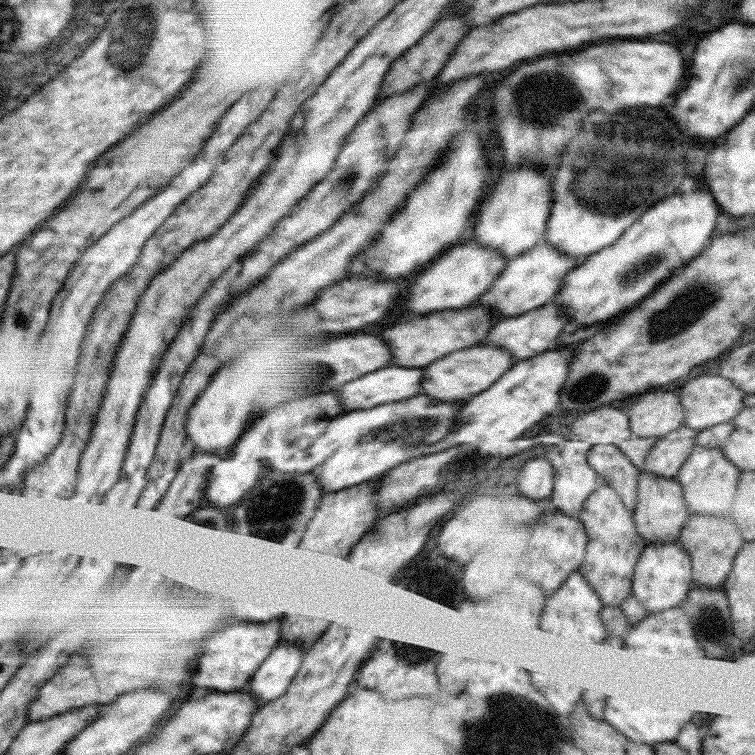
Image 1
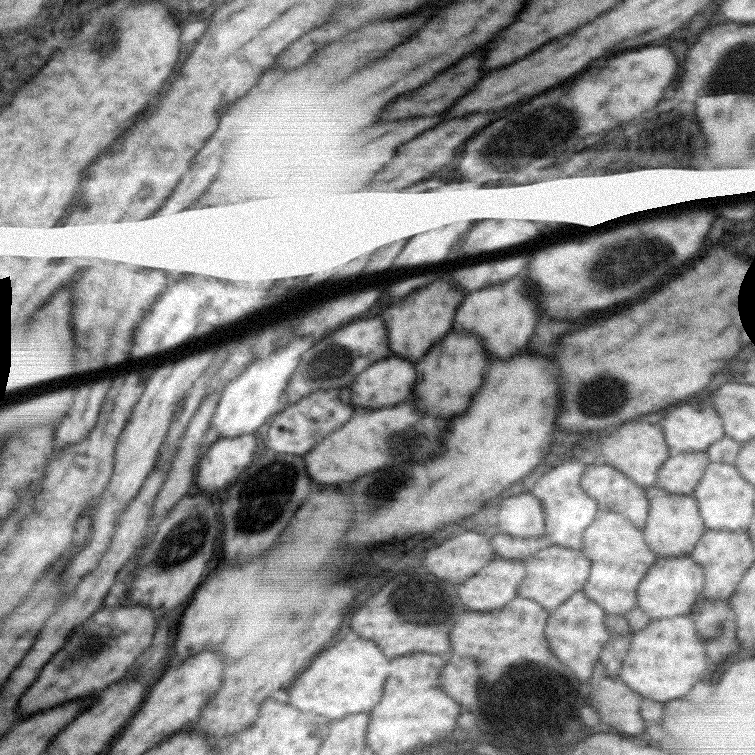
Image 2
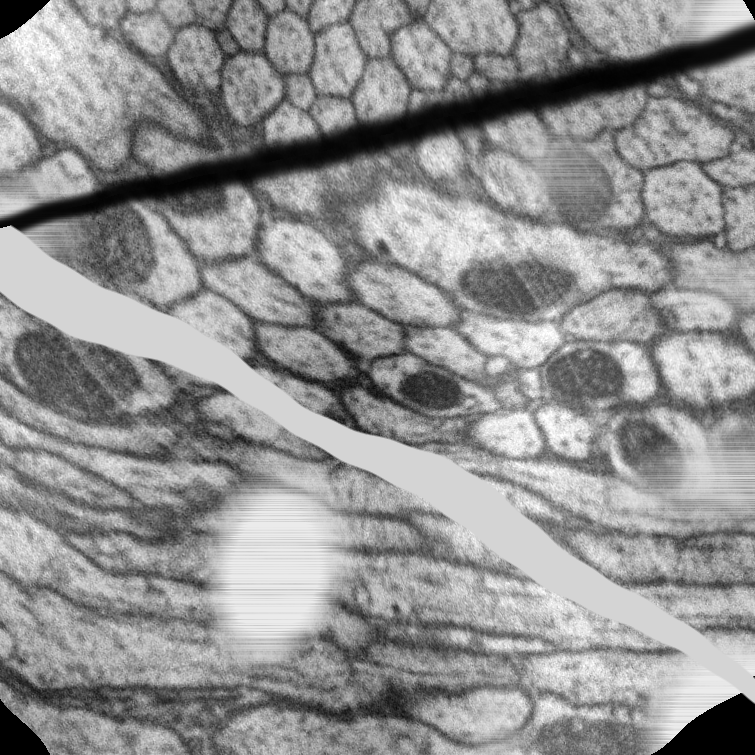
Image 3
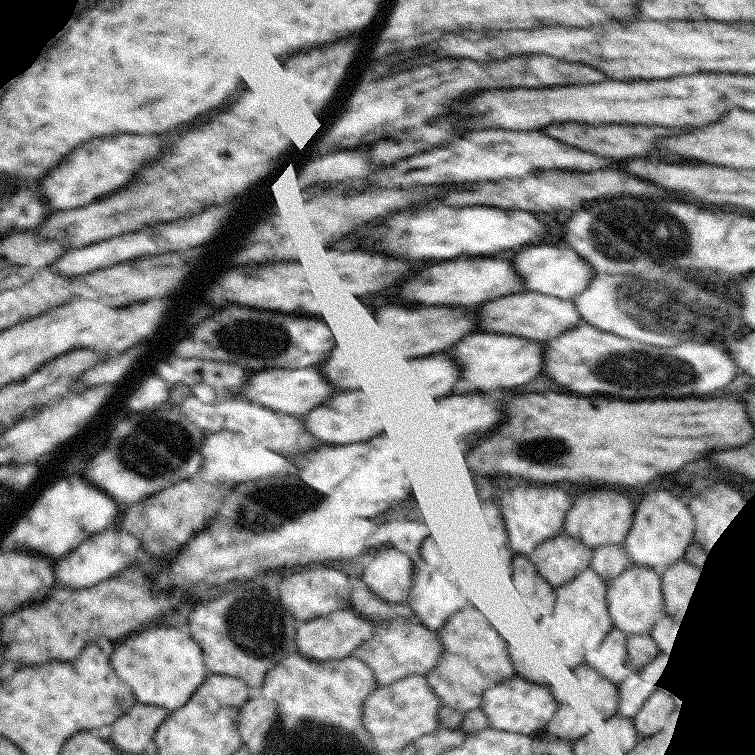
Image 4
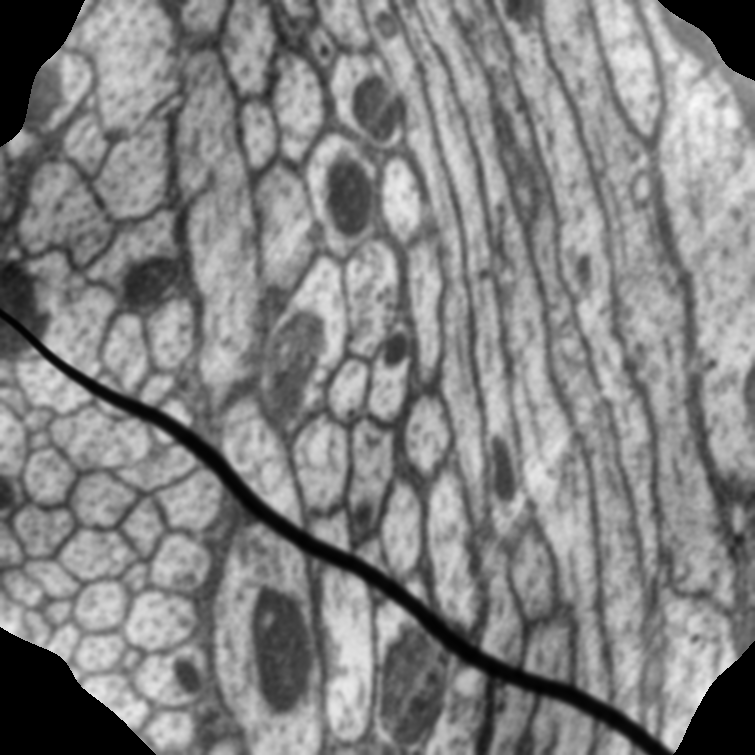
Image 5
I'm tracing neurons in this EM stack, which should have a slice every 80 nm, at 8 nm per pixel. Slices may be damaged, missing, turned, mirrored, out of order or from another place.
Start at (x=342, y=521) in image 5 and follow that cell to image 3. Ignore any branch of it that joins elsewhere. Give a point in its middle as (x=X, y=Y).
(x=302, y=256)

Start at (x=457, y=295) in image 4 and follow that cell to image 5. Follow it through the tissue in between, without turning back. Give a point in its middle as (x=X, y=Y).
(x=400, y=529)

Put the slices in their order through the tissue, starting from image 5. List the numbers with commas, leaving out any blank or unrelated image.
5, 1, 2, 4, 3

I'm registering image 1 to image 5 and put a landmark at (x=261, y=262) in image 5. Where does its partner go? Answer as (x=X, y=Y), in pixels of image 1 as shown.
(x=383, y=513)

